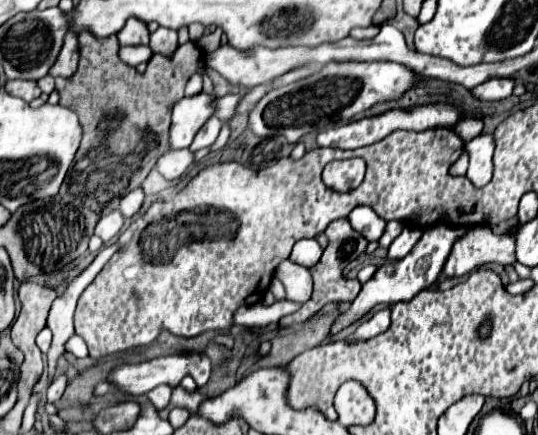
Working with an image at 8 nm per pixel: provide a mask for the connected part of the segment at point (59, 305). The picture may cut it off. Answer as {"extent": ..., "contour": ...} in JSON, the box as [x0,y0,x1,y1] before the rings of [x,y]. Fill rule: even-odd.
{"extent":[47,241,119,386],"contour":[[[113,241],[107,247],[103,247],[99,251],[99,255],[95,257],[95,261],[79,275],[75,277],[65,291],[57,297],[57,301],[53,303],[51,311],[49,311],[49,321],[47,327],[53,331],[53,345],[47,353],[47,365],[49,371],[48,386],[55,378],[55,372],[59,357],[65,353],[65,343],[69,337],[73,337],[73,313],[75,313],[75,305],[79,295],[83,293],[83,289],[97,277],[97,273],[105,267],[105,263],[119,251],[119,243]]]}

